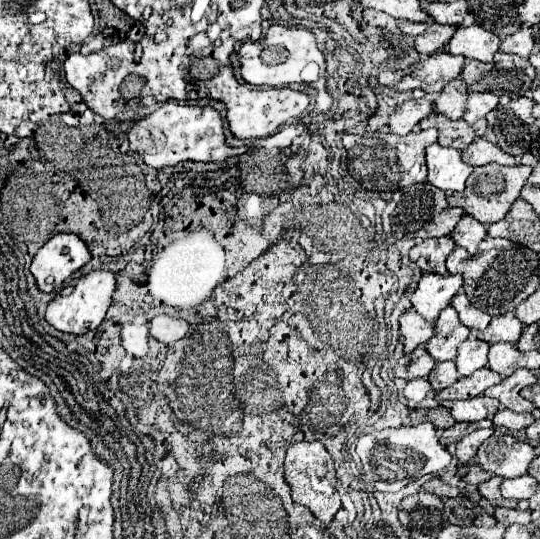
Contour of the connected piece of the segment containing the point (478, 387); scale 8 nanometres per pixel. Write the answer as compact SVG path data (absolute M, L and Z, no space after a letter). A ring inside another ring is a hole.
M483 368L483 370L477 370L471 376L459 378L453 386L441 390L437 394L437 400L441 404L445 404L449 400L469 400L469 398L475 398L475 396L483 394L487 388L491 388L491 386L495 386L499 382L501 382L499 374L491 372L489 368Z

